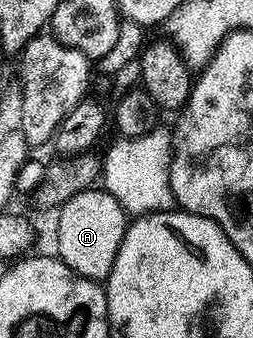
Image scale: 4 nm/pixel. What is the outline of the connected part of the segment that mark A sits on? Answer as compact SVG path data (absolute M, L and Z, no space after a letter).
M103 188L84 190L65 202L57 216L57 254L61 261L84 278L96 282L108 279L129 223L118 201Z

